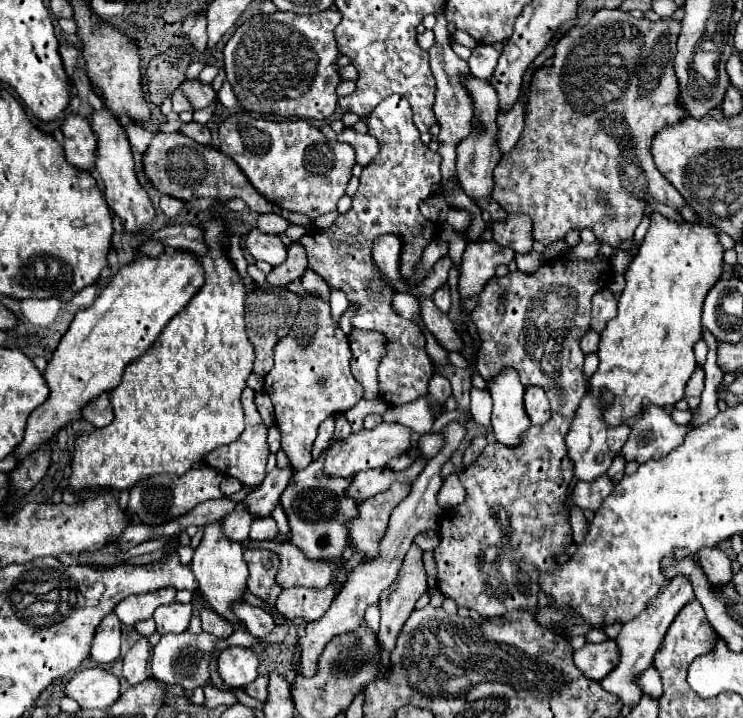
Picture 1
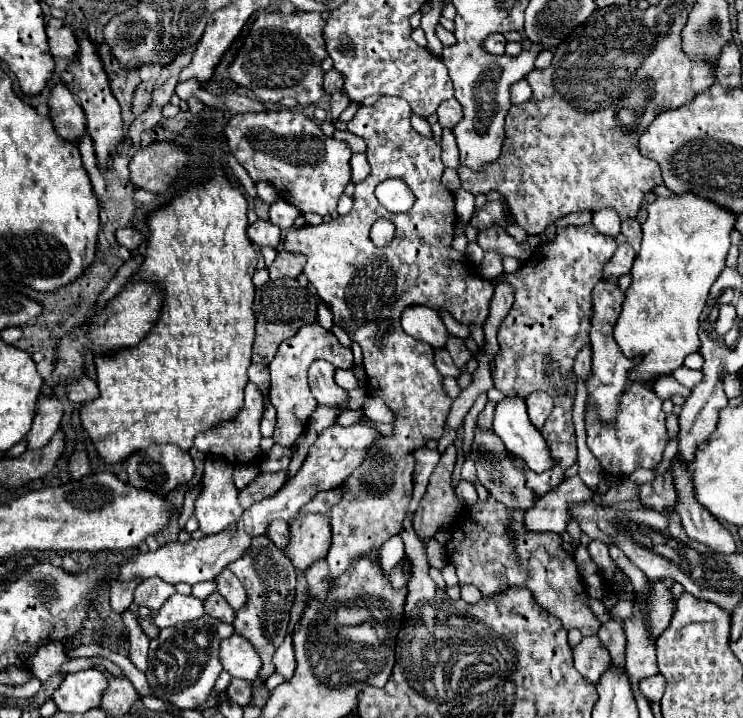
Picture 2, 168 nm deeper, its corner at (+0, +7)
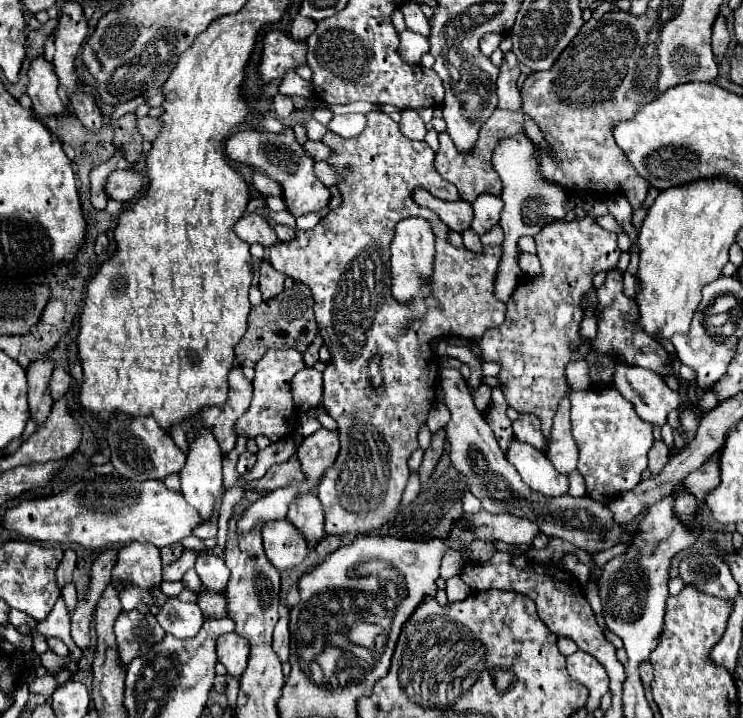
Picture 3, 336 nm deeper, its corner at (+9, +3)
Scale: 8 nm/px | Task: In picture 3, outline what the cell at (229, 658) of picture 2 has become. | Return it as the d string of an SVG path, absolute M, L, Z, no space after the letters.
M230 632L230 634L218 636L216 650L218 650L218 660L226 666L228 674L240 678L242 672L246 670L250 644L242 636L238 636L236 632Z

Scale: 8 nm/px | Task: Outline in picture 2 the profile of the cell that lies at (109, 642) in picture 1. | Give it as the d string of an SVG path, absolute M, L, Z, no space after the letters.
M129 580L129 582L111 582L109 594L111 594L111 610L121 614L127 610L127 606L133 602L133 590L141 580Z

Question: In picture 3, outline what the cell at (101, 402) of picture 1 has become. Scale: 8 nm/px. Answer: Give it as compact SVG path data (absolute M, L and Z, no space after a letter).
M56 366L54 372L52 372L52 378L50 378L50 396L52 396L52 400L58 400L62 394L66 394L68 388L70 388L70 382L72 382L70 374L62 366Z

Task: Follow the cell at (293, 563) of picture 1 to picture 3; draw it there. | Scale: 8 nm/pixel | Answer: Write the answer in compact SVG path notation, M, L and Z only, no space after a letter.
M300 494L294 504L290 504L286 518L306 536L310 544L324 538L324 508L316 494Z

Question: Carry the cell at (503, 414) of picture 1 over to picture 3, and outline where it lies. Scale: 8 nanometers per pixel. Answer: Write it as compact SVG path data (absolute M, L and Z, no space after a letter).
M514 440L506 458L532 490L544 496L562 496L568 492L568 476L556 472L544 452L530 448L530 444L518 444Z

